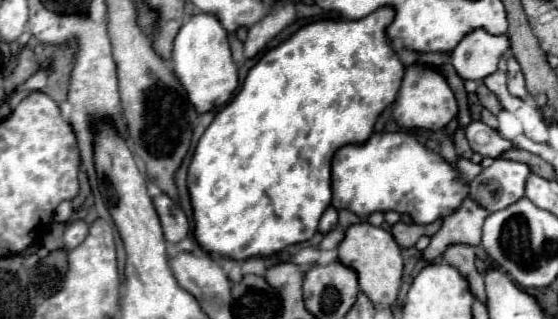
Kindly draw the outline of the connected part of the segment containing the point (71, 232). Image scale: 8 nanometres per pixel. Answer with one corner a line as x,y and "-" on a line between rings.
77,220
77,222
69,224
69,226
65,228
65,232
63,232
63,242
65,242
65,248
67,248
67,250
77,248
77,246
85,240
87,232
89,232
89,224
87,224
85,220

